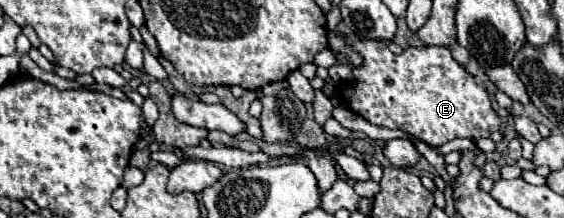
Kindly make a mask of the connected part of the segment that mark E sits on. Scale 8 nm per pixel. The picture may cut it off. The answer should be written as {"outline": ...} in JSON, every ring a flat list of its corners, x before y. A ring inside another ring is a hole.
{"outline":[[338,33,356,53,362,55,362,65,350,65,348,57,344,53,334,53,336,63,338,65,346,65,354,79,348,83,340,85,340,95,338,99,356,115,360,115,362,119,366,119,368,123,376,125,376,127,386,127,386,129,402,129,410,135,414,135,416,139,432,145,432,147,440,147,446,141,452,141,456,137,486,137,492,141,500,141,502,133,500,133,500,119,492,109,488,91,478,85,474,81,474,77,462,67,458,65,448,47,408,47,402,51,402,55,394,55,388,45,384,41,368,41,368,39,358,39,358,37,350,37,344,33]]}

